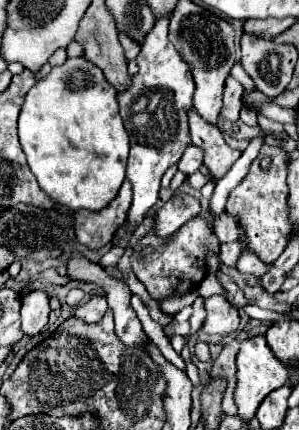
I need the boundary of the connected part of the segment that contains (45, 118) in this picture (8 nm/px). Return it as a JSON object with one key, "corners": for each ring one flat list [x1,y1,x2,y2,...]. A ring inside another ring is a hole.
{"corners":[[84,56,68,58,64,64,54,66,50,74,38,80,26,94,18,118,18,138,22,150,26,152,30,170,36,176,40,188,56,204,68,208,70,212,102,210,114,200,124,182,130,140,118,114,116,94,118,92,110,88,108,80,102,76,102,70,96,64,90,64,90,60,86,60]]}

